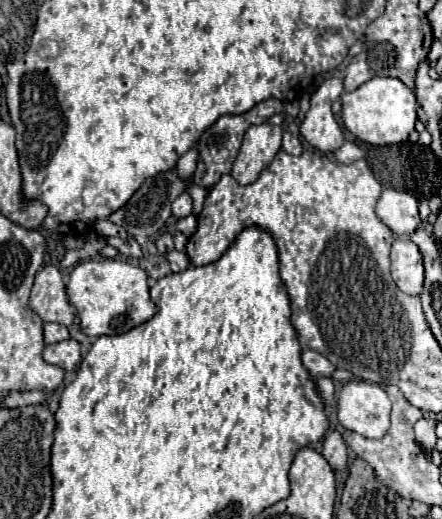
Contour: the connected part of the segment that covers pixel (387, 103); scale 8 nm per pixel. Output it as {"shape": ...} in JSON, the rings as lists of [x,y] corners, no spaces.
{"shape":[[[373,77],[351,93],[341,95],[343,125],[361,141],[371,145],[393,145],[407,141],[417,121],[415,93],[393,77]]]}

